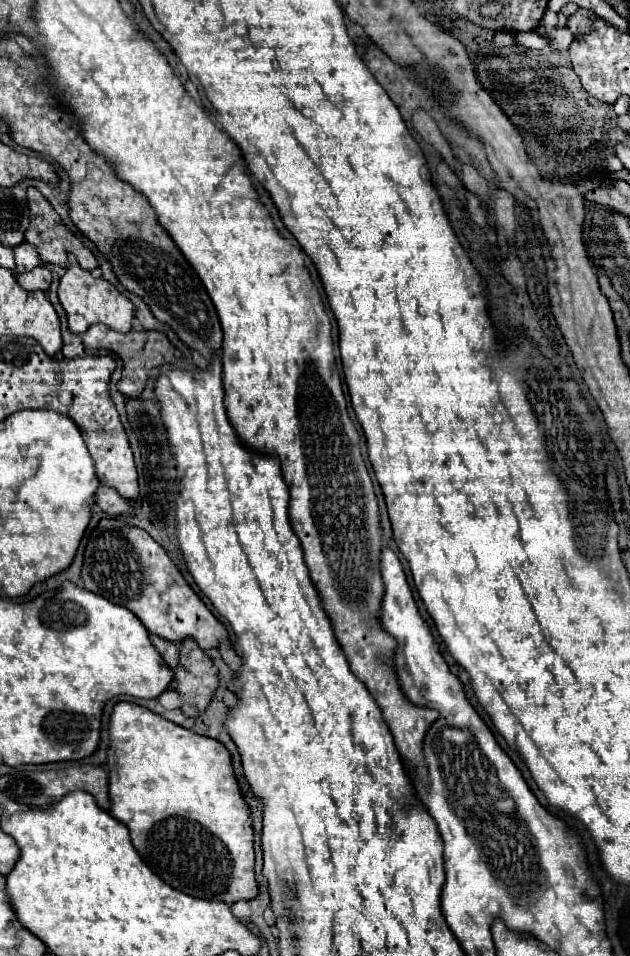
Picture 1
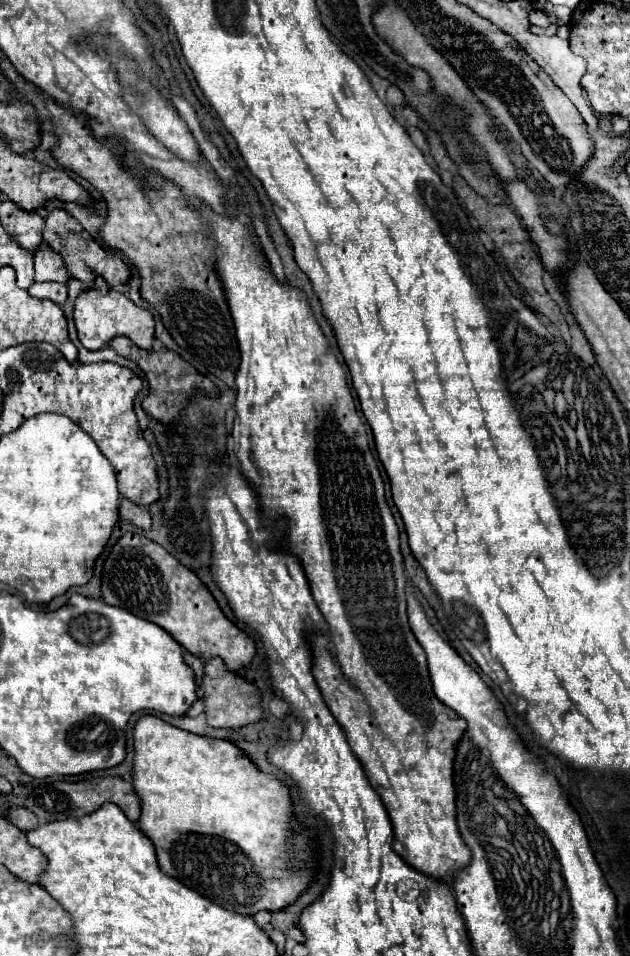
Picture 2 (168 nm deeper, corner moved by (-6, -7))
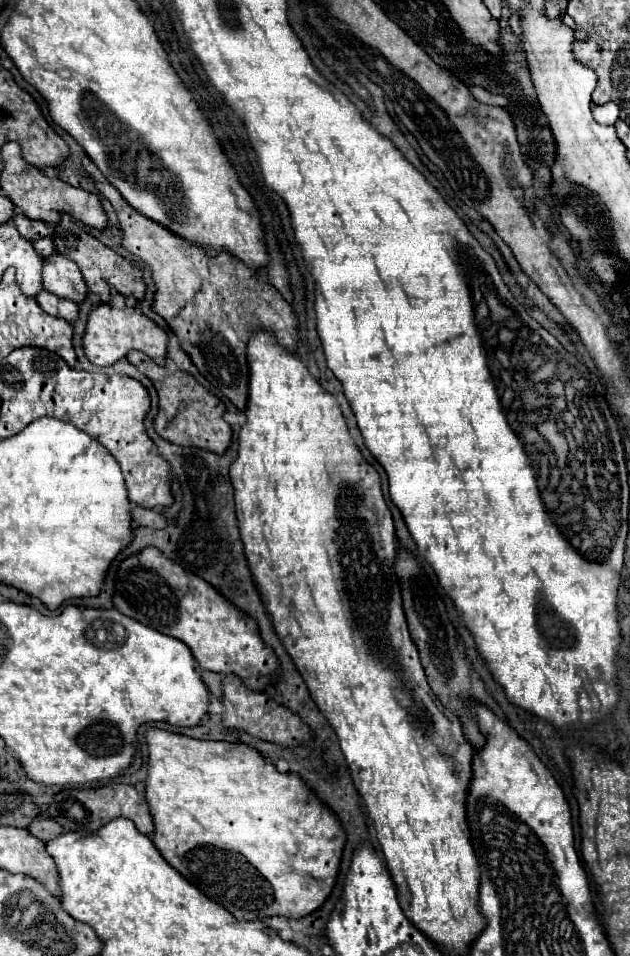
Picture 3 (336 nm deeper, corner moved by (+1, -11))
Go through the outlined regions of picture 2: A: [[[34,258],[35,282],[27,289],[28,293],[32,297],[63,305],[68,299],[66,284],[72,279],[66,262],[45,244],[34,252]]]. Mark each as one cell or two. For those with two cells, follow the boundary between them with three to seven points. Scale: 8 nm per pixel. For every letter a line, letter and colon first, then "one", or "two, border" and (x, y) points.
A: two, border (35, 282), (56, 281), (65, 285)

